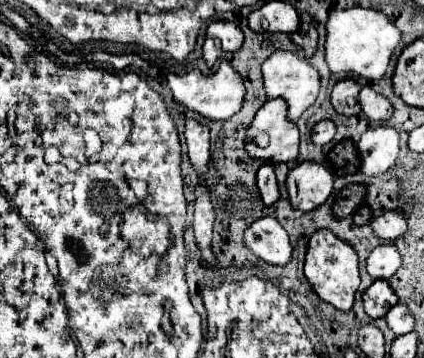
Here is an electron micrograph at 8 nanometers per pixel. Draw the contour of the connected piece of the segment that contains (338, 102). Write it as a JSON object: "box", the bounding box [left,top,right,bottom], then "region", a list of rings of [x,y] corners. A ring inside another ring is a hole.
{"box":[331,78,361,116],"region":[[[345,78],[345,80],[339,80],[333,88],[333,94],[331,94],[331,104],[333,108],[339,112],[339,114],[345,114],[345,116],[355,116],[361,112],[361,106],[357,102],[357,94],[361,90],[361,84],[353,78]]]}

